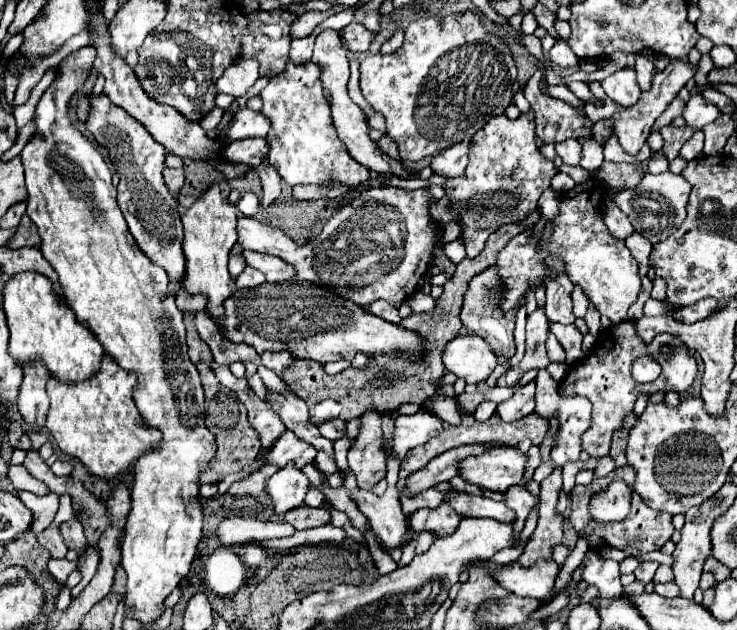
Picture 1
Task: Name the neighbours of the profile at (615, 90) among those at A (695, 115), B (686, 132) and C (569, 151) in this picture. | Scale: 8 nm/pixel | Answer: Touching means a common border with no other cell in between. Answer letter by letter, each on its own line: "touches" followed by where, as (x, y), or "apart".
A: apart
B: apart
C: apart

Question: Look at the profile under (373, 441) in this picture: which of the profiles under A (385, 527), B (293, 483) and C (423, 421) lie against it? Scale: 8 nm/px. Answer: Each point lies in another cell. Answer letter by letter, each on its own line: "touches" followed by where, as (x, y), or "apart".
A: touches (385, 466)
B: apart
C: touches (381, 447)

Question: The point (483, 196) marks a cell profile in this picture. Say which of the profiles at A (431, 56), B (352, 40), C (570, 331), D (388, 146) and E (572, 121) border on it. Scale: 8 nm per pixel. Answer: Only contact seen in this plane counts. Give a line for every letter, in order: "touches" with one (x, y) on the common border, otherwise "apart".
A: touches (486, 124)
B: apart
C: apart
D: apart
E: touches (534, 123)

